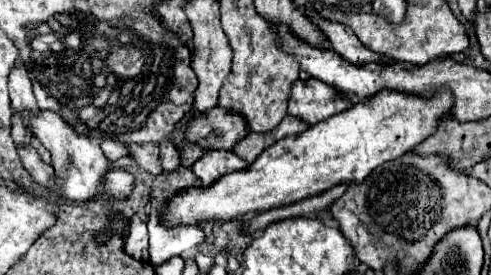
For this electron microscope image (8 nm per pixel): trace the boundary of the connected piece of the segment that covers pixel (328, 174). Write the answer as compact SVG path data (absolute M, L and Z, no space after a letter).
M449 88L437 90L433 98L383 90L369 102L357 102L353 108L315 124L301 134L285 136L269 146L249 168L227 174L209 188L189 188L179 192L169 200L163 220L171 226L231 220L249 212L279 208L311 198L343 182L361 182L379 164L413 150L419 142L429 138L443 116L449 114L451 106L453 92Z

